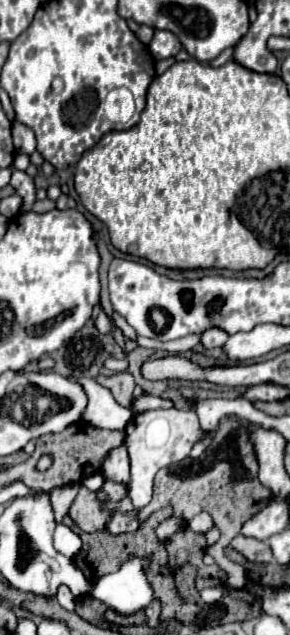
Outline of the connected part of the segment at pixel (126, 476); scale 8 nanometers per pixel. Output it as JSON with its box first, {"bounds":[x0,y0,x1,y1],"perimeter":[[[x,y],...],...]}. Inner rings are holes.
{"bounds":[100,444,130,484],"perimeter":[[[120,444],[108,450],[100,470],[106,480],[118,482],[118,484],[130,484],[130,456],[126,454],[126,444]]]}

